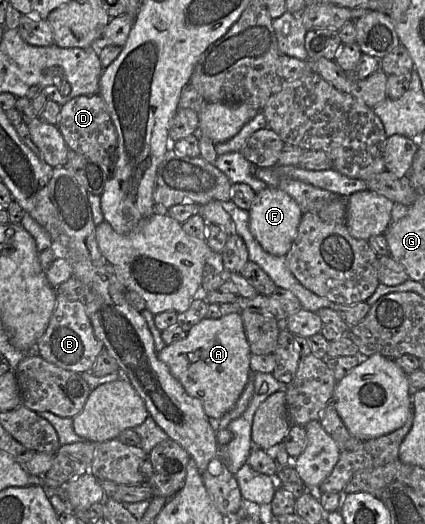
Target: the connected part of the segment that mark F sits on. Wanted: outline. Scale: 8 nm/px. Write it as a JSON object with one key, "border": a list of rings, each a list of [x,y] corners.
{"border":[[[267,186],[256,193],[255,200],[248,210],[249,230],[261,247],[275,256],[285,256],[290,250],[298,232],[302,211],[300,205],[278,187]]]}

